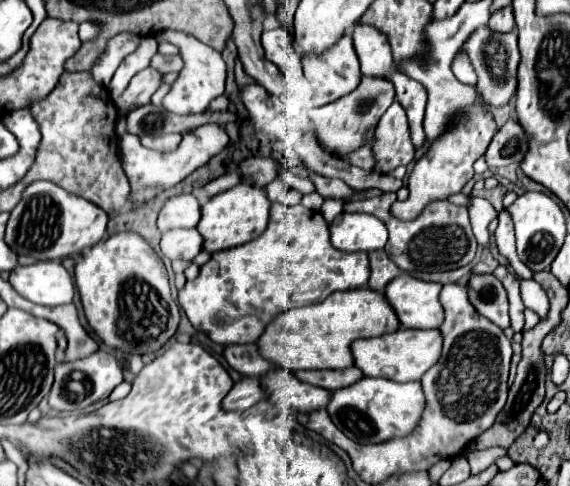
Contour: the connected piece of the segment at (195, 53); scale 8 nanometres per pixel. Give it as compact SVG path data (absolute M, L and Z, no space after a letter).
M166 30L153 35L157 43L170 42L181 49L184 68L179 73L176 82L172 84L172 90L164 96L164 108L174 114L198 114L208 108L208 104L222 96L224 92L224 80L226 80L226 64L220 56L220 52L212 50L210 46L204 46L196 38L190 38L184 32Z

